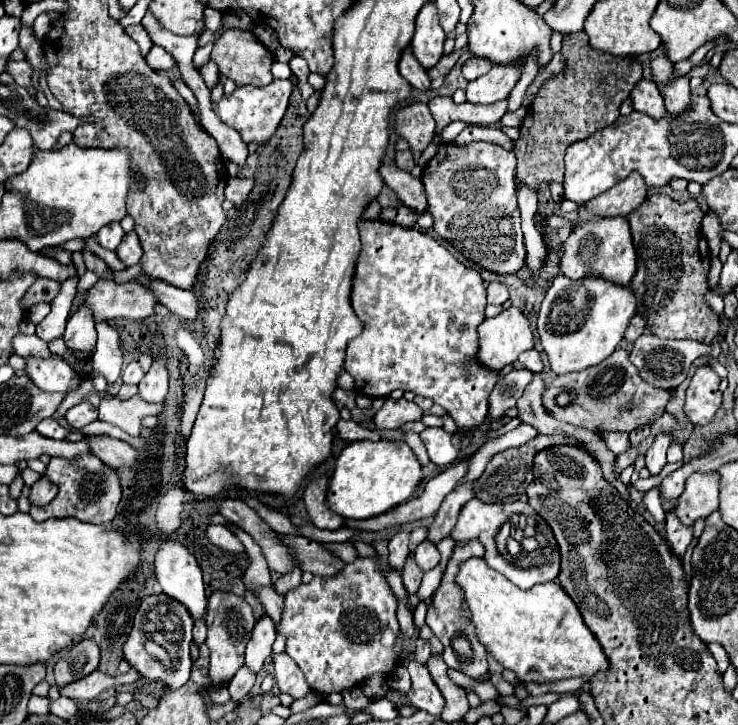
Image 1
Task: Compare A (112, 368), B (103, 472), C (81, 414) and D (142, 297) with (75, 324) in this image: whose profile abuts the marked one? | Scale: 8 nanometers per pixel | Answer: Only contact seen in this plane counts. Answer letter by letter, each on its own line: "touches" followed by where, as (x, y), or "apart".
A: touches (96, 336)
B: apart
C: apart
D: touches (90, 310)

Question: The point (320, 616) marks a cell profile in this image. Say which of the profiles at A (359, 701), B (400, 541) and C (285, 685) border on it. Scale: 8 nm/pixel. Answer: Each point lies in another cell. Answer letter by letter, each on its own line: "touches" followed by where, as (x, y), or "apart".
A: touches (350, 688)
B: touches (388, 557)
C: touches (299, 670)

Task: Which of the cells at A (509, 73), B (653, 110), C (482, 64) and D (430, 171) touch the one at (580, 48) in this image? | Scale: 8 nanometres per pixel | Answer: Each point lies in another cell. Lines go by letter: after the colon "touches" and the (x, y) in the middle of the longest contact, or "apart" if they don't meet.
A: apart
B: touches (634, 86)
C: apart
D: touches (515, 167)

